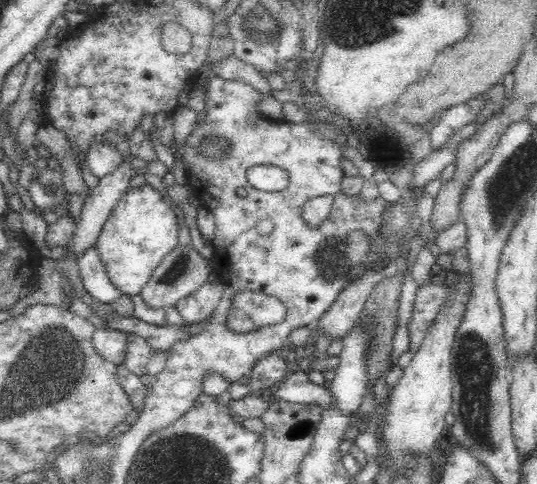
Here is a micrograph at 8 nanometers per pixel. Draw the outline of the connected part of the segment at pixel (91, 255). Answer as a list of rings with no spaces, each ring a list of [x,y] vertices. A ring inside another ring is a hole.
[[[91,244],[77,257],[84,290],[99,302],[113,302],[119,298],[128,299],[112,282],[102,263],[96,244]]]

